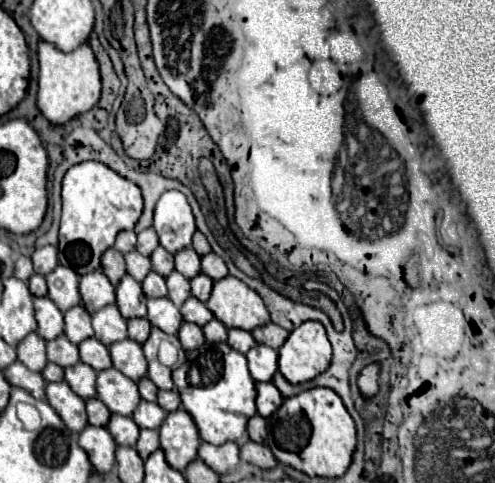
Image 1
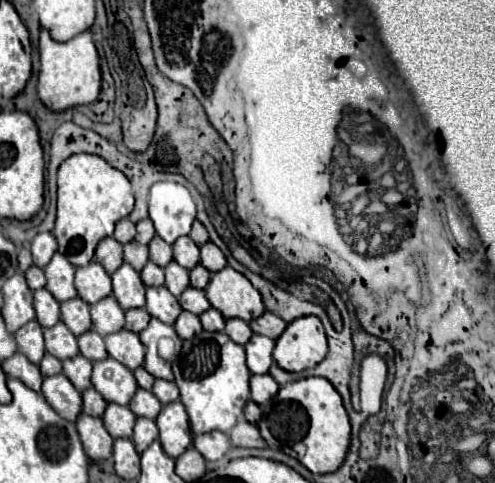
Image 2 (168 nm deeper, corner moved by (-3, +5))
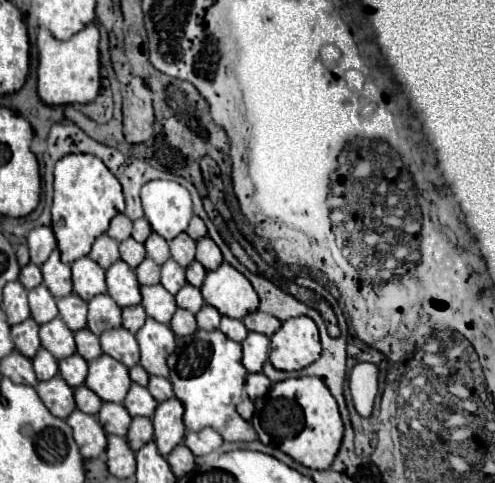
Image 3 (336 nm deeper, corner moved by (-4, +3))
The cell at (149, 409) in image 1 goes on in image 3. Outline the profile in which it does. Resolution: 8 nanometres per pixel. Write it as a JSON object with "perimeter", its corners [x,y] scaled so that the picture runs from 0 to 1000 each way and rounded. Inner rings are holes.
{"perimeter":[[[267,795],[255,824],[251,824],[251,845],[259,849],[263,861],[295,861],[307,865],[319,832],[311,820],[283,795]]]}

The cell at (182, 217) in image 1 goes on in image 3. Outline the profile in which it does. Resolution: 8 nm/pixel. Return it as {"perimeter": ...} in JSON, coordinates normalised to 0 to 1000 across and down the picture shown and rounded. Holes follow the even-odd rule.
{"perimeter":[[[303,373],[287,389],[287,431],[307,476],[331,497],[356,493],[388,451],[384,398],[360,377]]]}

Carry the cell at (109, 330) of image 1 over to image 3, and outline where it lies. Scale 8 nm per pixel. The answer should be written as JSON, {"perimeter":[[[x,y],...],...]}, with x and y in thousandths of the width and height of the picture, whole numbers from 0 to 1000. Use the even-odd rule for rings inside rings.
{"perimeter":[[[198,609],[178,625],[178,679],[202,696],[214,683],[238,679],[246,671],[246,638],[218,613]]]}

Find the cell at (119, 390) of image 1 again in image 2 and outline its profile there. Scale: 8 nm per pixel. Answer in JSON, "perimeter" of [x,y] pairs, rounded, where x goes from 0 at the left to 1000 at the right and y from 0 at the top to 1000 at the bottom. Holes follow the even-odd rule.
{"perimeter":[[[212,741],[204,749],[192,749],[184,791],[188,791],[188,803],[216,832],[232,832],[248,841],[265,832],[265,824],[273,820],[273,807],[281,803],[269,770],[253,762],[244,749],[236,749],[232,741]]]}

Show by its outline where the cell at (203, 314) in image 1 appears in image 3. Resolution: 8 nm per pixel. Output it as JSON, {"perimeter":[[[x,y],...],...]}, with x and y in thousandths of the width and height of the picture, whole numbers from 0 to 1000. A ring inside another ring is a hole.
{"perimeter":[[[372,588],[360,609],[356,609],[356,629],[372,642],[384,642],[384,646],[400,646],[408,634],[412,634],[412,617],[404,609],[404,600],[388,588]]]}

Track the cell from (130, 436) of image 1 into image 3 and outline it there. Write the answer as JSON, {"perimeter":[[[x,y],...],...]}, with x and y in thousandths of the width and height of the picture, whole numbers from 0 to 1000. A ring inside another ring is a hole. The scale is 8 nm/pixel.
{"perimeter":[[[210,832],[202,853],[198,853],[198,874],[210,886],[214,899],[234,899],[234,903],[255,903],[259,882],[263,882],[263,857],[246,836],[230,832]]]}

